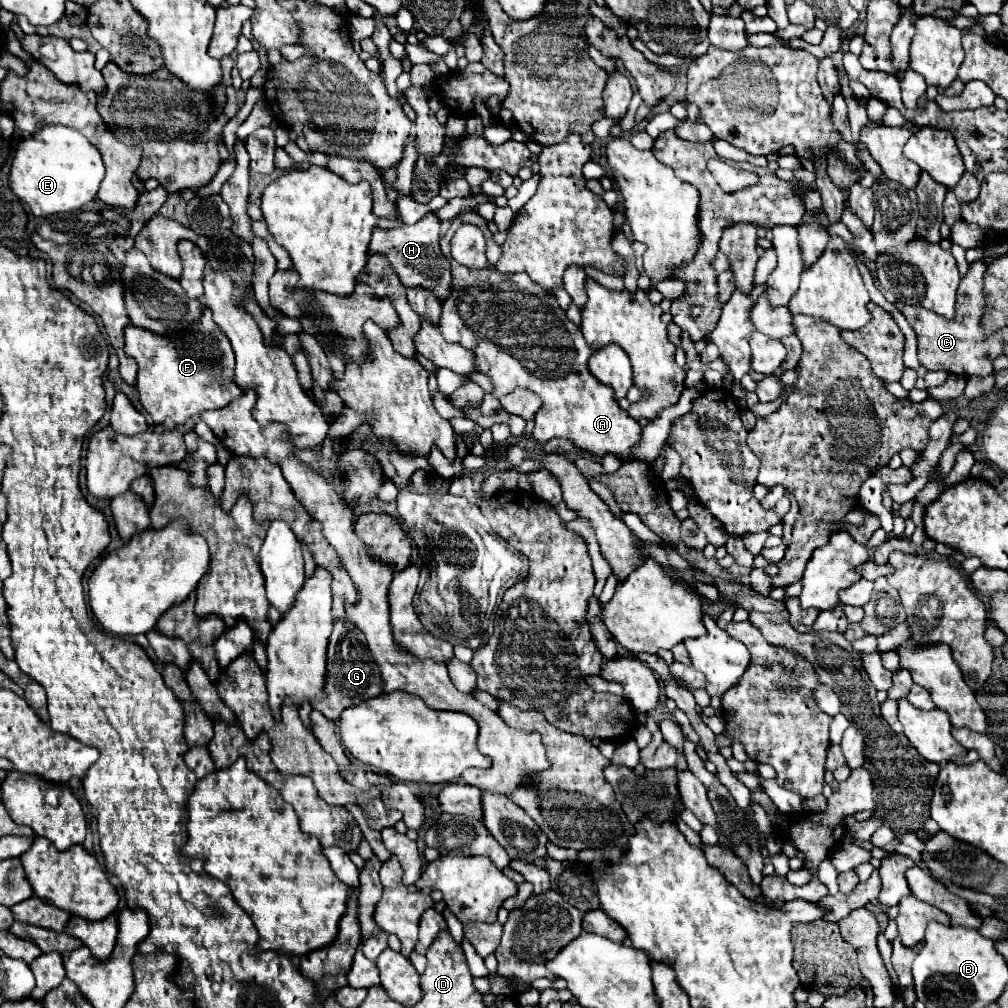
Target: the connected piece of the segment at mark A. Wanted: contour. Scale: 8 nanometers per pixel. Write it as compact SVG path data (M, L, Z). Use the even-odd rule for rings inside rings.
M469 211L457 215L447 235L440 238L441 251L453 269L453 289L457 289L443 303L441 333L445 339L475 351L477 369L491 377L491 393L497 399L511 393L515 387L527 387L541 397L543 405L534 416L533 437L537 443L545 445L549 439L561 437L595 457L611 453L621 461L639 461L633 459L633 447L641 441L639 423L631 421L631 417L619 409L611 387L597 383L597 379L589 375L587 359L593 355L593 347L585 343L581 331L565 317L555 297L545 293L533 299L477 299L481 291L493 291L507 281L523 287L521 293L527 295L541 289L527 275L523 279L521 273L501 275L495 269L469 269L459 265L451 256L450 242L457 227L465 221L473 221L483 233L489 231L487 221L479 213ZM491 337L497 337L497 341Z

